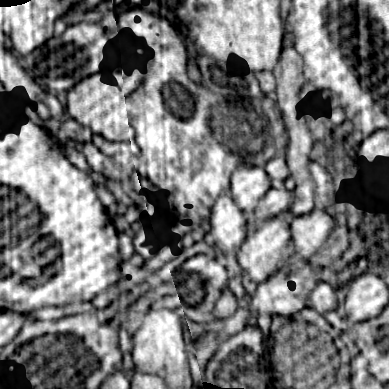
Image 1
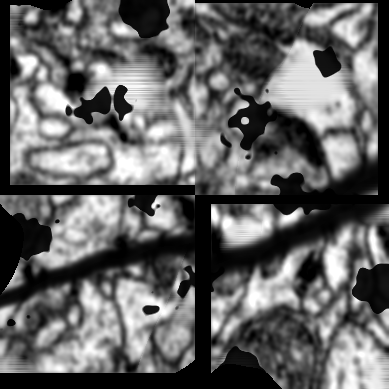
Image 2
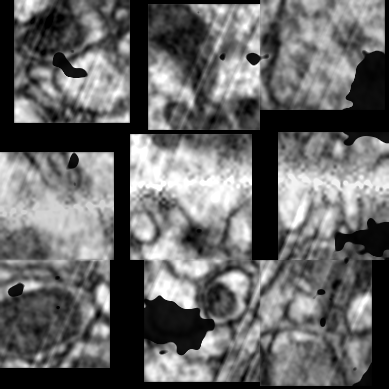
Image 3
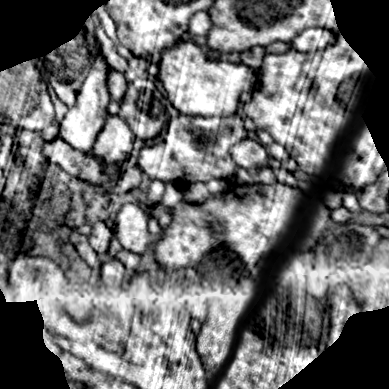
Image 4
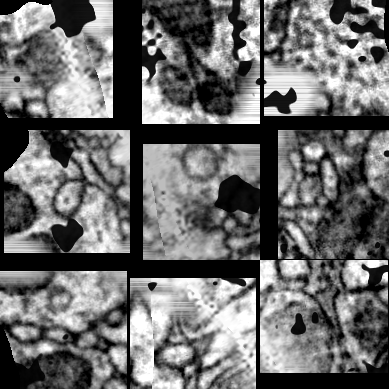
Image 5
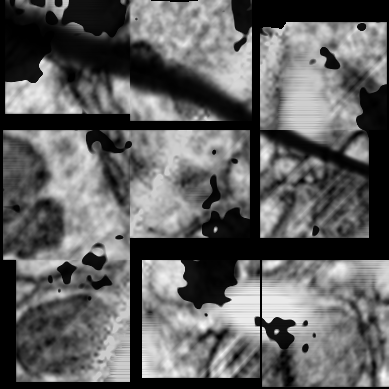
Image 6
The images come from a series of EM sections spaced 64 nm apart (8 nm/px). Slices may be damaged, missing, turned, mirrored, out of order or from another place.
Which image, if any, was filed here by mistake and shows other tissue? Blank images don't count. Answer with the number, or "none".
2

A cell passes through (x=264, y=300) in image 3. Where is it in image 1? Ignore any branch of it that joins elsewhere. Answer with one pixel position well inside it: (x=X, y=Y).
(x=312, y=232)

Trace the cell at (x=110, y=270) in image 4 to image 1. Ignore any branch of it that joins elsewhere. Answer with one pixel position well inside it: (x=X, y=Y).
(x=277, y=170)

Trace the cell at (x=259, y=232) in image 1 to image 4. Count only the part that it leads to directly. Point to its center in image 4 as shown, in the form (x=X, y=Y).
(x=113, y=145)

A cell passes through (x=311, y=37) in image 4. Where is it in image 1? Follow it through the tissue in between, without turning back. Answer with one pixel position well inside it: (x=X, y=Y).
(x=3, y=331)

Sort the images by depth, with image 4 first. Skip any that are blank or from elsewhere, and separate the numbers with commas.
4, 5, 3, 6, 1

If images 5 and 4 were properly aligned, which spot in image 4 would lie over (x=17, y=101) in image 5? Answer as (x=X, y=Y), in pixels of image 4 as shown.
(x=349, y=197)

